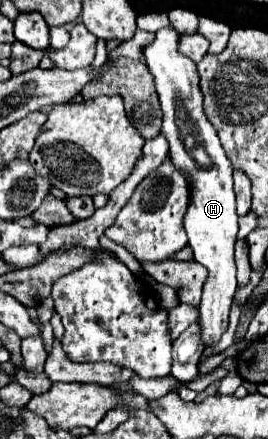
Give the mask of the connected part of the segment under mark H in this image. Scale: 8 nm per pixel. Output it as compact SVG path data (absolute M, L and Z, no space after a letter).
M163 27L155 33L155 39L151 45L145 47L145 65L149 69L149 73L155 79L155 89L159 95L159 103L161 103L161 111L163 111L163 129L161 133L165 135L165 139L169 141L171 147L171 159L173 165L183 171L185 175L191 177L191 205L187 209L185 215L185 231L189 235L189 247L193 249L193 257L197 263L201 263L209 275L205 281L205 289L201 295L201 305L199 305L199 313L201 313L201 333L203 333L203 341L207 347L213 347L215 343L219 343L223 331L227 329L227 317L229 317L229 309L233 303L233 295L237 291L237 277L235 277L235 259L233 259L233 245L237 241L237 213L235 213L235 193L233 193L233 167L231 161L227 159L217 131L215 127L207 121L205 113L203 113L203 95L199 89L199 75L195 69L195 63L181 55L179 49L179 33L173 27Z

